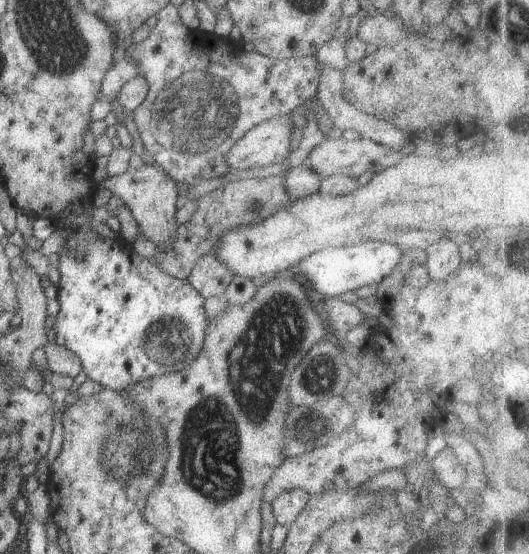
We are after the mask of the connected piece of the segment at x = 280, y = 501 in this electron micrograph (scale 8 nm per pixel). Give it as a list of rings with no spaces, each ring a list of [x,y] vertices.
[[[304,489],[281,491],[275,495],[271,502],[275,522],[289,526],[296,517],[306,508],[312,494]]]

